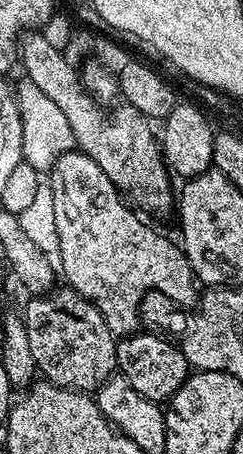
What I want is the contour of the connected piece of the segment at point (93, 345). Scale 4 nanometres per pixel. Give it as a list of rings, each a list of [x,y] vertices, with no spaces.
[[[52,288],[46,294],[32,297],[23,314],[23,323],[29,332],[29,349],[33,351],[35,369],[46,381],[55,386],[64,386],[70,390],[94,392],[102,382],[116,373],[115,343],[116,335],[111,333],[105,316],[85,296],[70,288]]]

